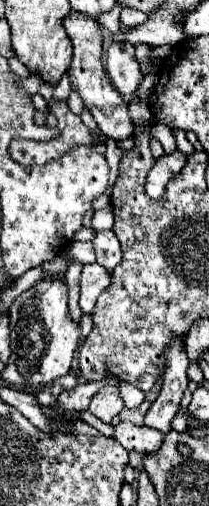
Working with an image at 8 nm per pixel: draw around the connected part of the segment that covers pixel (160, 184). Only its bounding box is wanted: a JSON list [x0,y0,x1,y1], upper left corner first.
[146,151,186,199]

